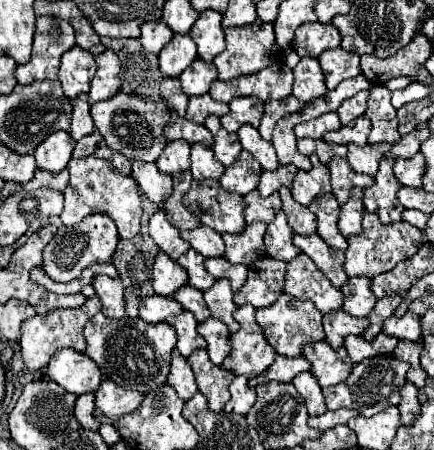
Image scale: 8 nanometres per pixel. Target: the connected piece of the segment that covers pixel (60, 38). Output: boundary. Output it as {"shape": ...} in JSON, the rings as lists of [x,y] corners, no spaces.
{"shape":[[[38,16],[32,58],[16,68],[18,84],[58,80],[60,58],[74,46],[74,28],[66,20],[54,16]]]}

